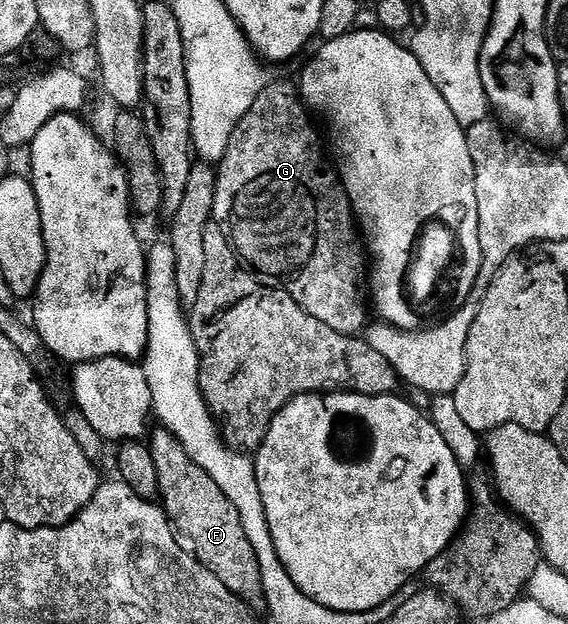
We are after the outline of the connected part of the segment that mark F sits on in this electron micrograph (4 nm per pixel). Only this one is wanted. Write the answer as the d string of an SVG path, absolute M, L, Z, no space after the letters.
M162 429L154 431L150 432L149 446L153 462L157 464L159 499L172 527L184 540L187 538L191 542L190 554L199 560L202 567L209 569L225 589L248 605L262 604L263 582L257 557L253 553L253 545L249 545L249 537L245 537L245 525L241 525L241 517L233 501L229 501L229 497L221 493L217 481L213 481L213 477L209 477L205 469L185 453L173 433Z

